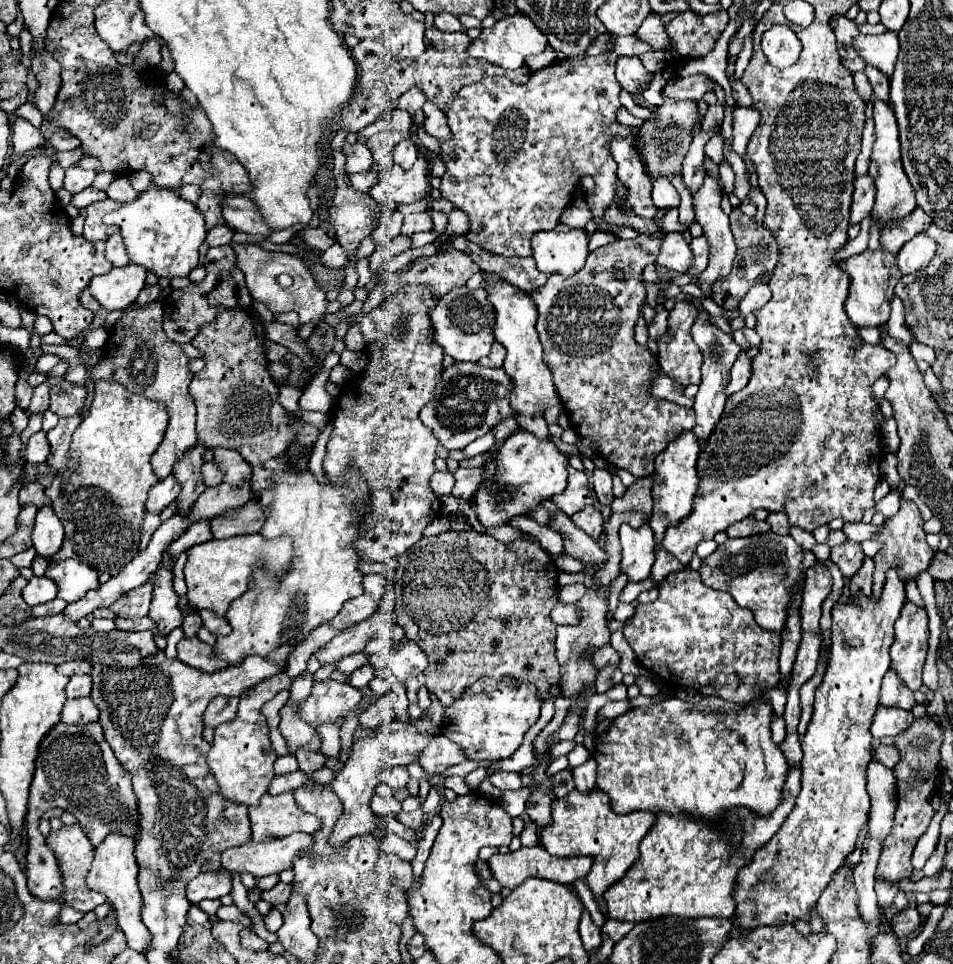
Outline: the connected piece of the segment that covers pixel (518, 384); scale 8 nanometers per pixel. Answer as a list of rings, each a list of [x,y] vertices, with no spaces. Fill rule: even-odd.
[[[482,271],[482,277],[488,285],[488,301],[492,303],[494,311],[496,311],[496,323],[494,323],[496,341],[502,343],[508,351],[504,369],[506,369],[506,373],[510,373],[510,379],[514,381],[514,393],[510,395],[510,405],[514,405],[514,409],[516,409],[516,421],[520,423],[522,429],[536,433],[538,437],[546,437],[548,433],[546,433],[544,411],[550,405],[560,405],[560,401],[558,401],[558,393],[554,389],[552,373],[546,367],[546,363],[542,361],[542,343],[536,333],[536,319],[538,319],[536,303],[532,301],[532,297],[528,293],[522,293],[522,291],[514,293],[514,285],[510,285],[496,273]]]

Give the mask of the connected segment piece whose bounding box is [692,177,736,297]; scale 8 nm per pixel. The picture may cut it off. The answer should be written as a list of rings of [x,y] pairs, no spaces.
[[[706,177],[702,187],[692,195],[694,197],[694,211],[696,211],[696,223],[702,225],[706,239],[710,241],[710,263],[706,267],[706,271],[702,275],[698,275],[698,281],[702,283],[702,293],[706,297],[710,297],[710,285],[718,279],[724,277],[726,271],[732,269],[732,261],[734,261],[734,253],[736,253],[736,245],[734,245],[734,235],[730,233],[730,223],[728,223],[728,215],[720,209],[720,201],[722,201],[722,187],[718,185],[716,179]]]

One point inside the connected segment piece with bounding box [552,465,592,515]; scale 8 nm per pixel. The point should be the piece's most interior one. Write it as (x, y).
(577, 495)

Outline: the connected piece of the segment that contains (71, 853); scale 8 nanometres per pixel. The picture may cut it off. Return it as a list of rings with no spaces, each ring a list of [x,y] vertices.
[[[76,823],[76,825],[62,825],[58,831],[52,831],[46,839],[48,847],[52,849],[52,853],[56,855],[58,859],[58,865],[60,865],[60,873],[62,873],[62,885],[64,885],[64,903],[72,905],[76,911],[82,911],[82,913],[88,913],[92,911],[94,907],[106,903],[106,897],[102,897],[100,893],[96,891],[90,891],[86,887],[86,875],[92,867],[92,859],[94,859],[94,847],[90,843],[90,839],[86,837],[86,833],[82,831],[82,827]]]

